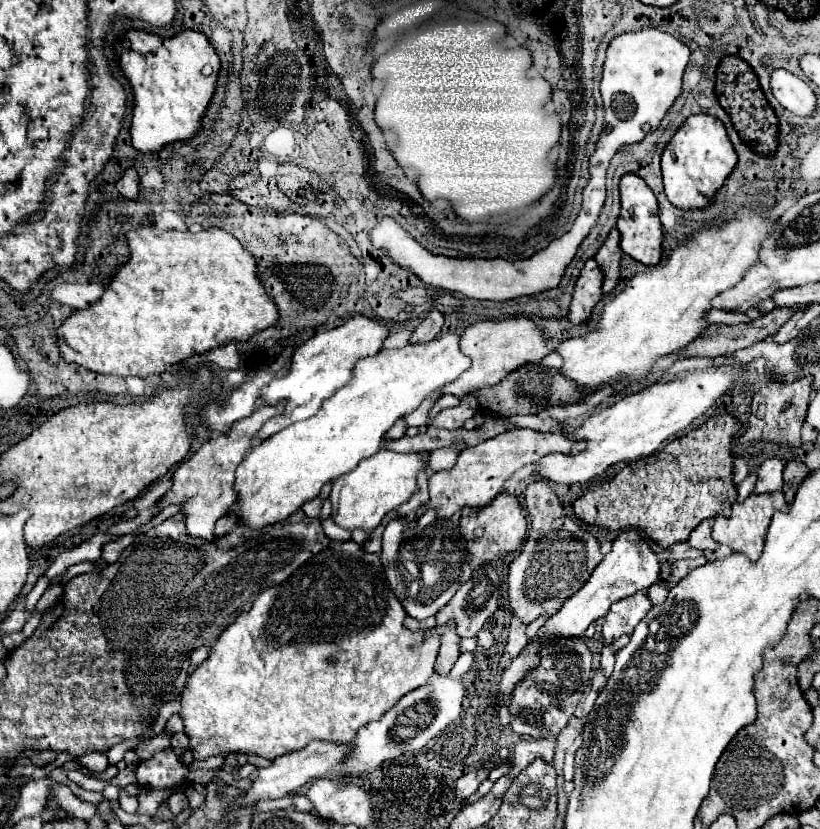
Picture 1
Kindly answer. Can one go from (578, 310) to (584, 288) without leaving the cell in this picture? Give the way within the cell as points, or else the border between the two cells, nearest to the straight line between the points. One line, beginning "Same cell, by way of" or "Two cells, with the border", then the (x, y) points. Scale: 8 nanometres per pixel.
Same cell, by way of (580, 299)

